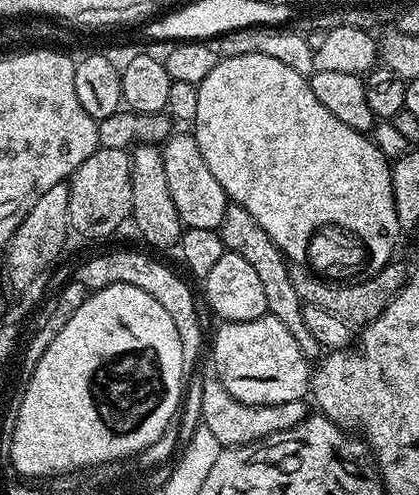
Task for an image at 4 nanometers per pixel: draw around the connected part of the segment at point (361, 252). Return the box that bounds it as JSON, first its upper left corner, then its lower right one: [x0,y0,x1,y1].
[284,222,392,291]

